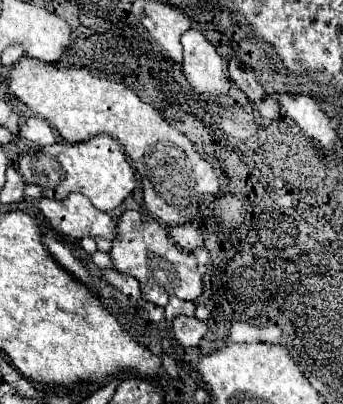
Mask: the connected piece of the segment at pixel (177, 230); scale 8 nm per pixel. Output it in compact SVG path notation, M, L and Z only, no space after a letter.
M169 227L171 241L183 249L193 253L197 247L203 247L203 235L195 227Z

